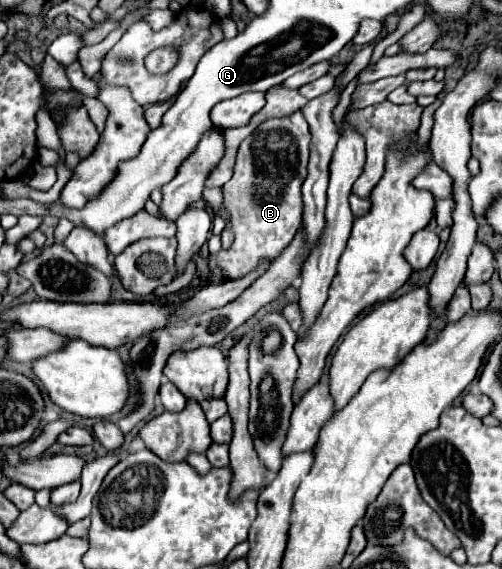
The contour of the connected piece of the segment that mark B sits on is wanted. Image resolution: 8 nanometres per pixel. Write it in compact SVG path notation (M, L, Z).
M294 113L286 119L268 119L262 125L258 125L258 129L254 129L254 133L240 143L234 175L222 187L224 209L226 213L230 213L226 227L232 231L234 241L228 249L222 249L208 257L210 271L220 269L222 279L244 277L246 273L250 273L250 269L254 269L254 265L258 265L260 257L276 259L278 253L282 253L282 249L294 239L296 229L302 225L302 191L300 189L308 175L306 171L308 155L310 155L308 147L310 147L310 131L302 113Z

